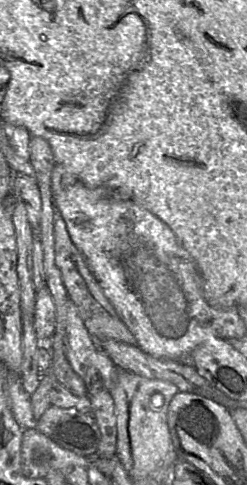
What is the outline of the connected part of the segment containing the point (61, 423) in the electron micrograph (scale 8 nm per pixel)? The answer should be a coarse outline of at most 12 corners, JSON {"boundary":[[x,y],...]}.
{"boundary":[[50,405],[36,429],[81,456],[97,453],[92,412]]}

